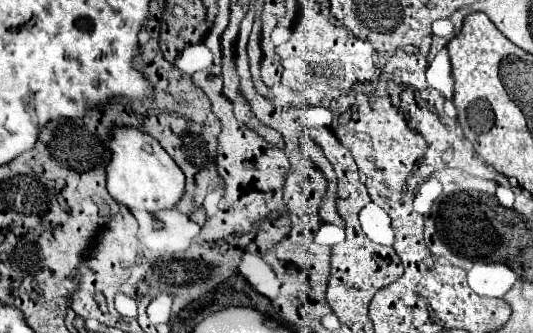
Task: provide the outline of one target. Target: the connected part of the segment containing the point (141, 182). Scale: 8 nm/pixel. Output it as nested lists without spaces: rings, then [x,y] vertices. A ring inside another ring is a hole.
[[[116,129],[114,139],[110,141],[112,159],[108,165],[106,181],[110,195],[128,209],[146,211],[150,215],[158,215],[166,209],[176,209],[180,199],[184,197],[184,173],[174,163],[174,159],[146,133],[134,129]]]

